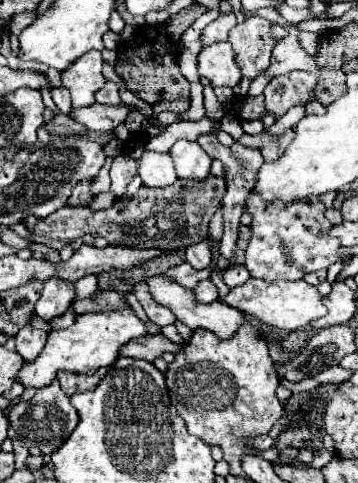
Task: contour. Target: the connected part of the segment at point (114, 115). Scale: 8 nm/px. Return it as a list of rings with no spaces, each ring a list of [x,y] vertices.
[[[92,103],[90,107],[70,109],[68,115],[74,121],[82,123],[84,127],[88,127],[90,131],[114,131],[120,123],[124,123],[128,113],[130,113],[130,107],[126,107],[126,105],[110,107],[110,105]]]

